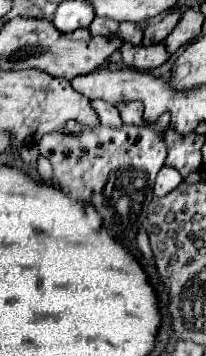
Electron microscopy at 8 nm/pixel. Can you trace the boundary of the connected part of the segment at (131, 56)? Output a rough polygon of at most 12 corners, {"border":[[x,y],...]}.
{"border":[[121,45],[123,65],[151,71],[161,67],[169,53],[163,45]]}

